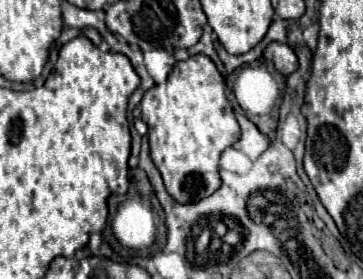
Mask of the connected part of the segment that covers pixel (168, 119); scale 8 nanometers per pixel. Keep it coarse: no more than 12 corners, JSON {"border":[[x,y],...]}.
{"border":[[206,54],[140,102],[154,164],[178,202],[220,186],[240,126]]}

